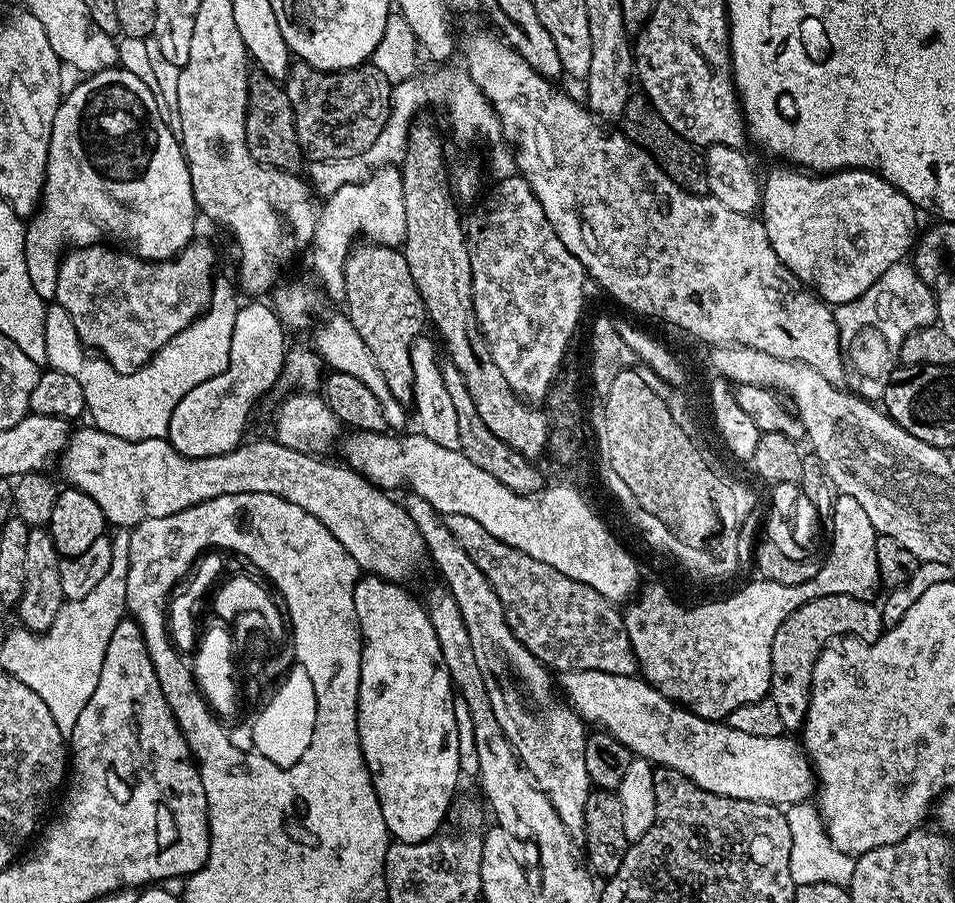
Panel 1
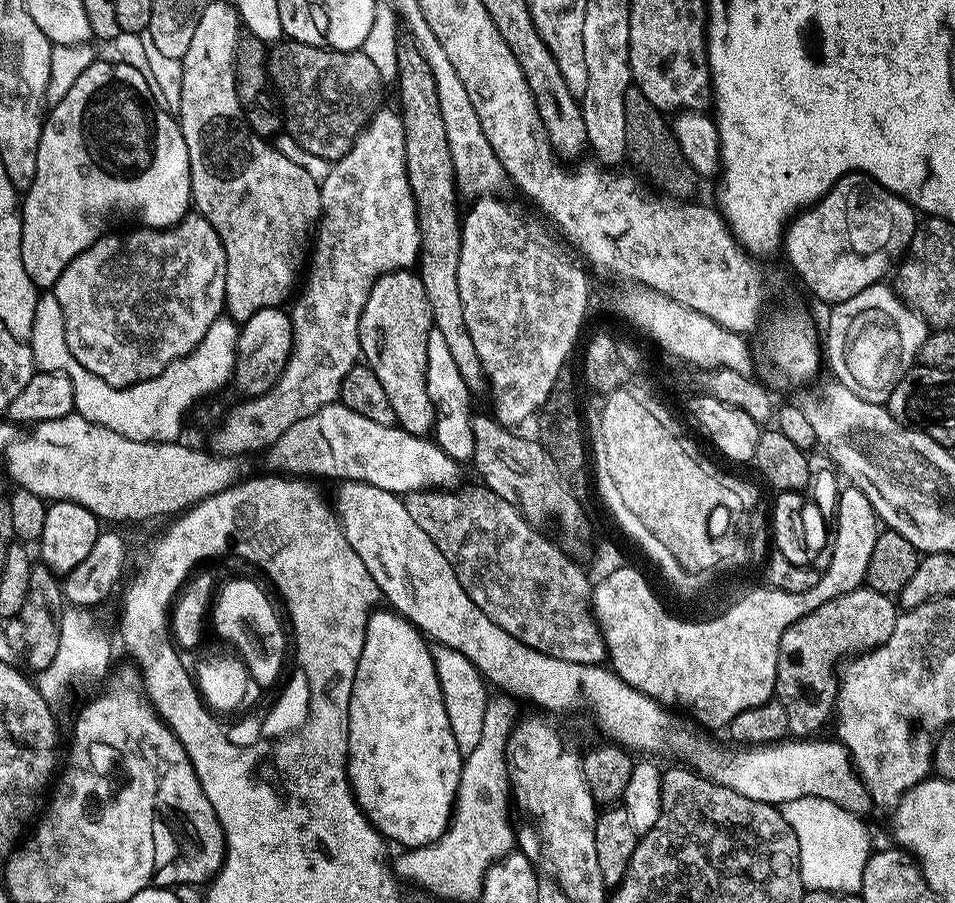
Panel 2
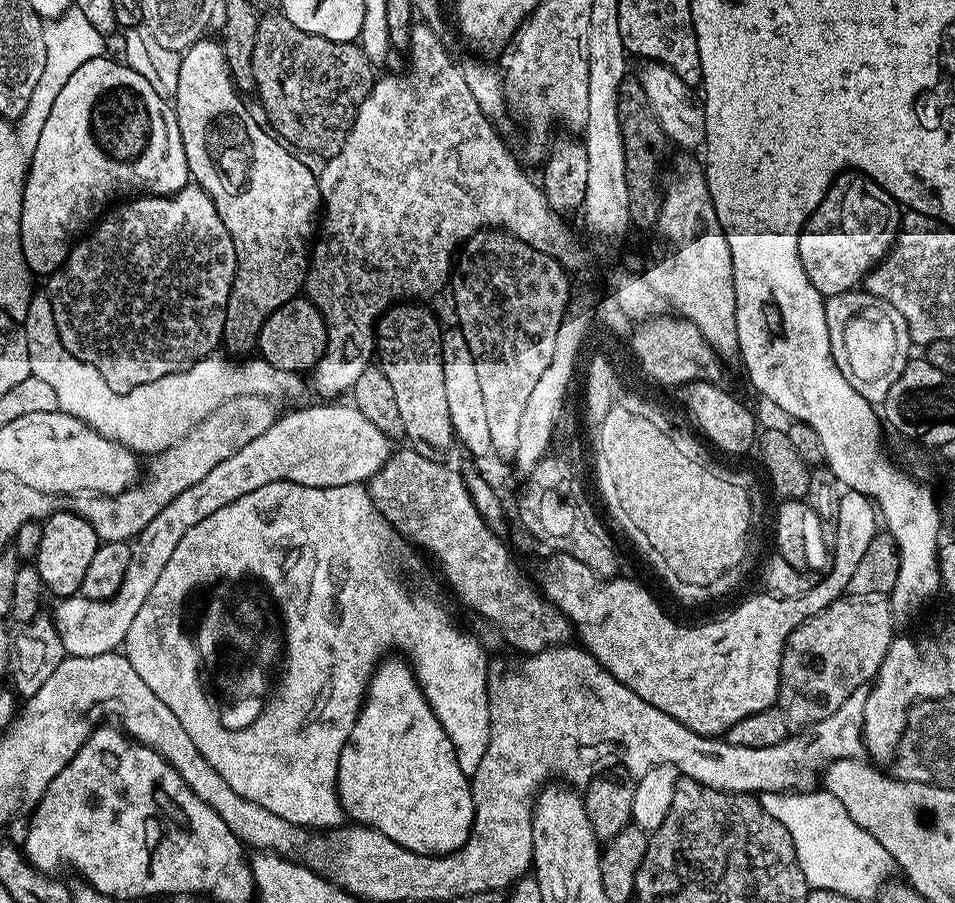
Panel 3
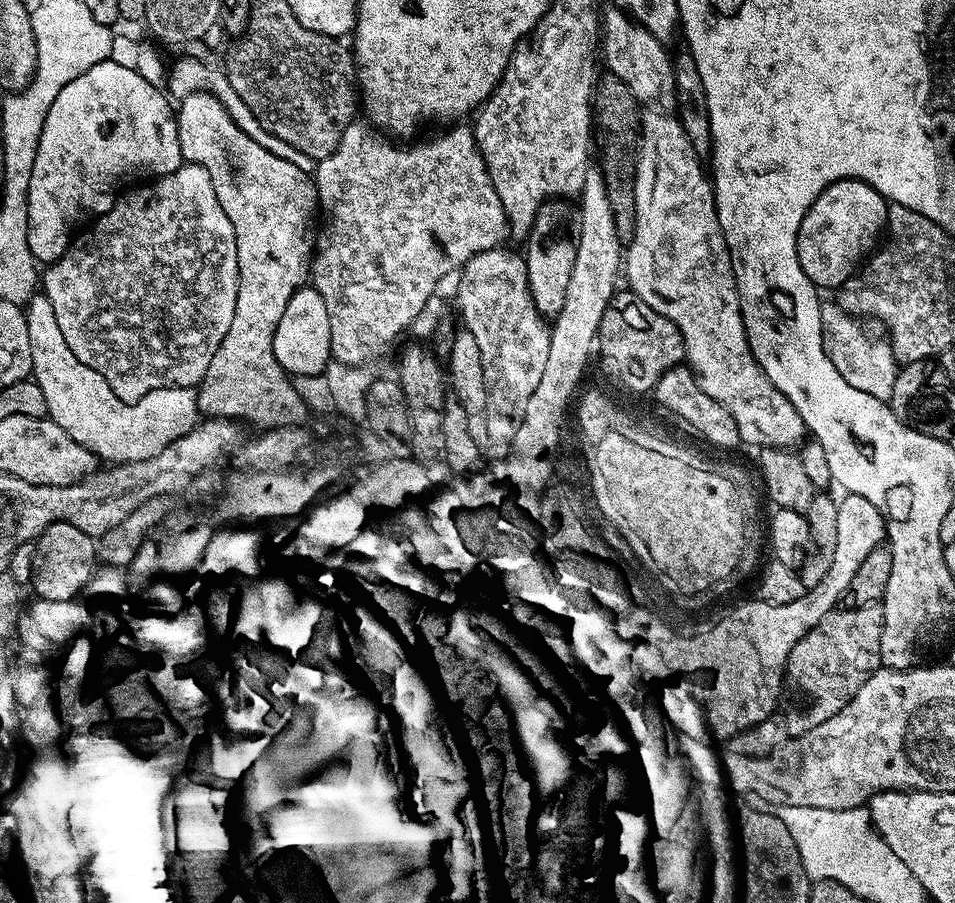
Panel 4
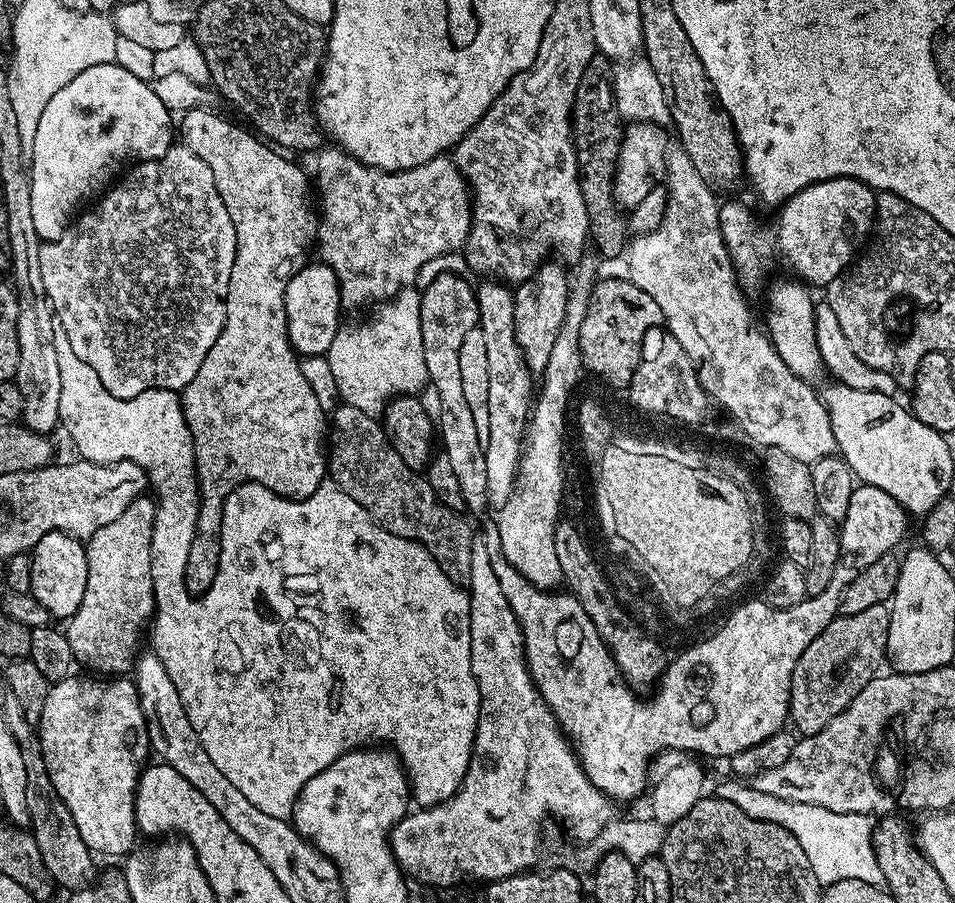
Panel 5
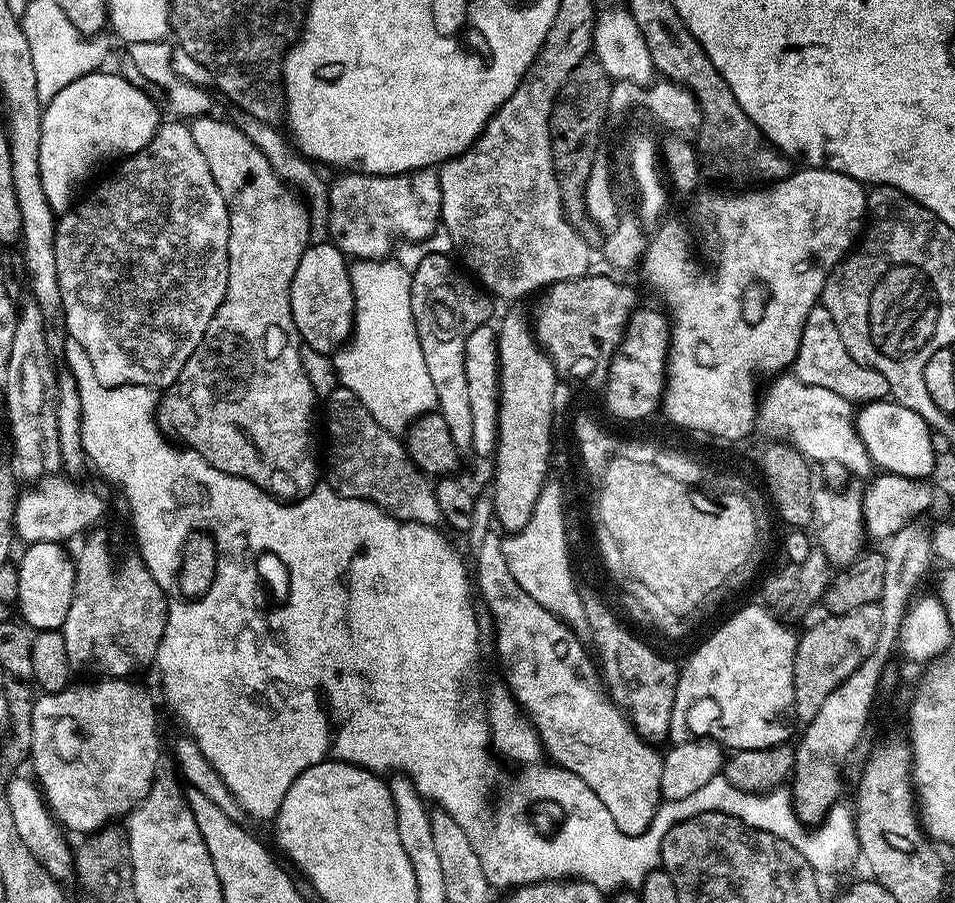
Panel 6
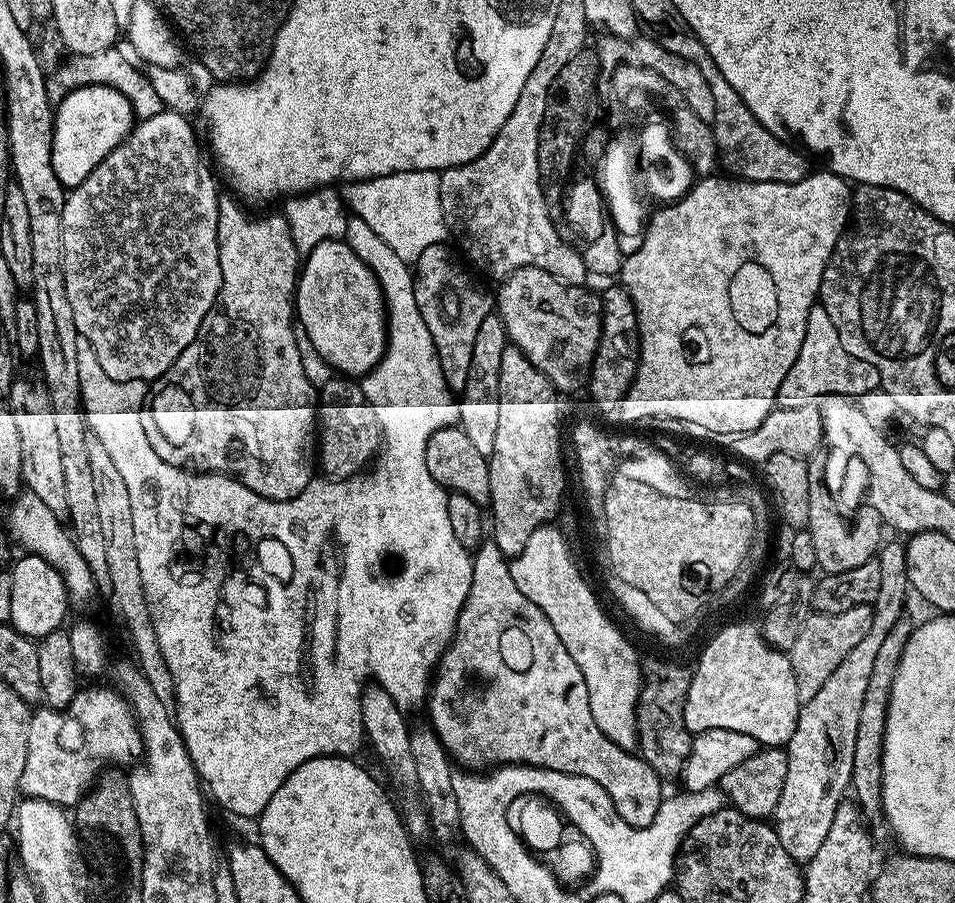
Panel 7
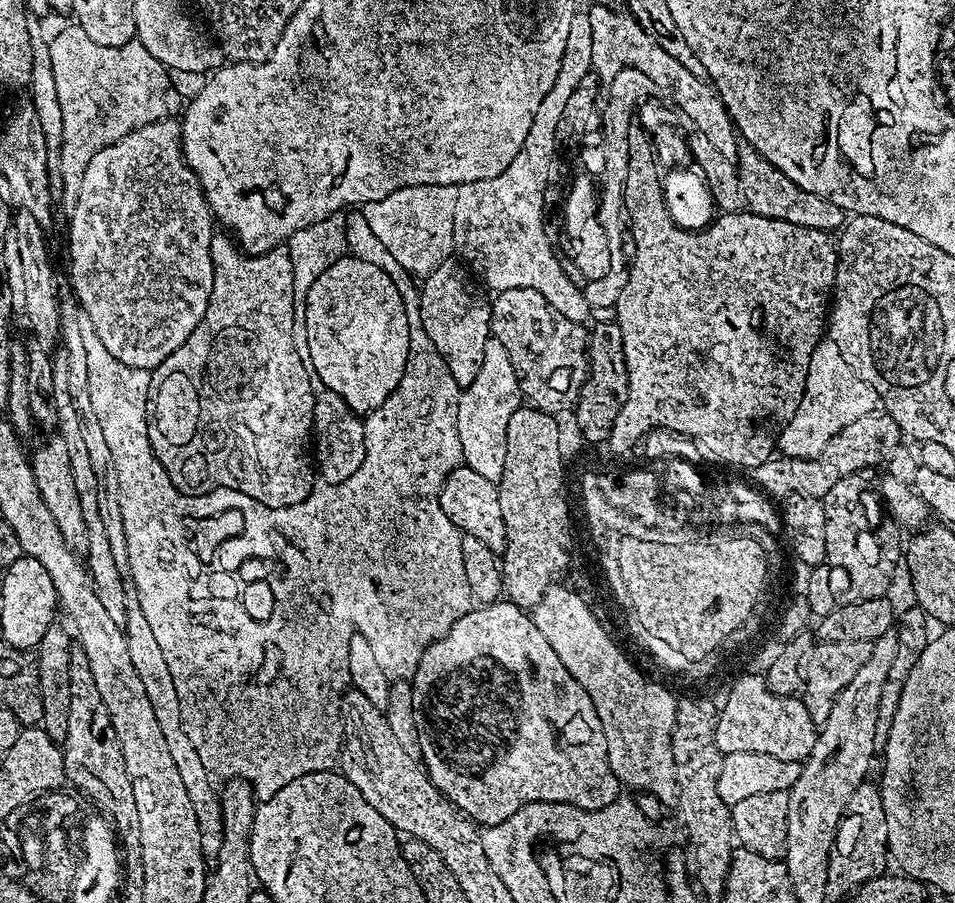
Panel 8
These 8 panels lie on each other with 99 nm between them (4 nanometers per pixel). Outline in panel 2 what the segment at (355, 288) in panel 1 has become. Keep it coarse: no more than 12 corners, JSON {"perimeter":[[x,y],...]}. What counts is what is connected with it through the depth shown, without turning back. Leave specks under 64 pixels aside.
{"perimeter":[[415,271],[376,277],[360,351],[396,424],[427,437],[430,302]]}

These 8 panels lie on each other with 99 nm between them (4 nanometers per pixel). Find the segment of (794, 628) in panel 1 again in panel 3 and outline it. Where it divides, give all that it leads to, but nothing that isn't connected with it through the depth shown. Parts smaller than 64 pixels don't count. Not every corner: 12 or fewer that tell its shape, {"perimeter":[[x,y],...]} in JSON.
{"perimeter":[[845,594],[784,643],[789,725],[875,680],[898,632],[882,594]]}

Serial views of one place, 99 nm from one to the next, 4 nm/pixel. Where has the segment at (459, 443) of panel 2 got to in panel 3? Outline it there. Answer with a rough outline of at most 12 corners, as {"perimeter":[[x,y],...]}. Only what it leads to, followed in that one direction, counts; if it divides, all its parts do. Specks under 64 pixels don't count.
{"perimeter":[[458,326],[443,329],[442,375],[456,439],[492,452],[474,354]]}

